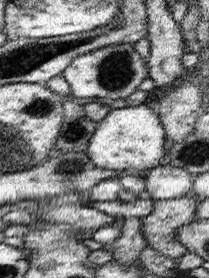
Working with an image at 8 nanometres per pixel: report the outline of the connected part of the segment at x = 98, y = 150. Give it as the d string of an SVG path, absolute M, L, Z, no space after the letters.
M141 103L135 107L110 109L98 122L85 153L98 167L116 170L119 176L139 175L143 170L160 165L166 139L159 115Z

